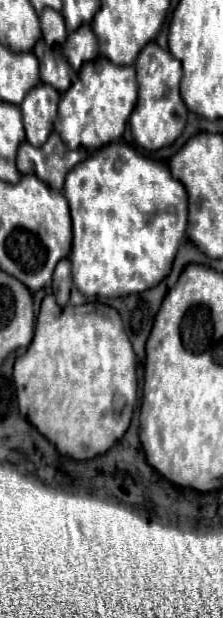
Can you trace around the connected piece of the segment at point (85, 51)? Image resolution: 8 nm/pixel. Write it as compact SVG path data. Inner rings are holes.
M87 24L83 28L71 32L62 48L64 57L69 60L69 64L73 66L75 72L85 62L91 62L99 54L99 46L97 46L95 34L93 34L91 26L87 26Z

